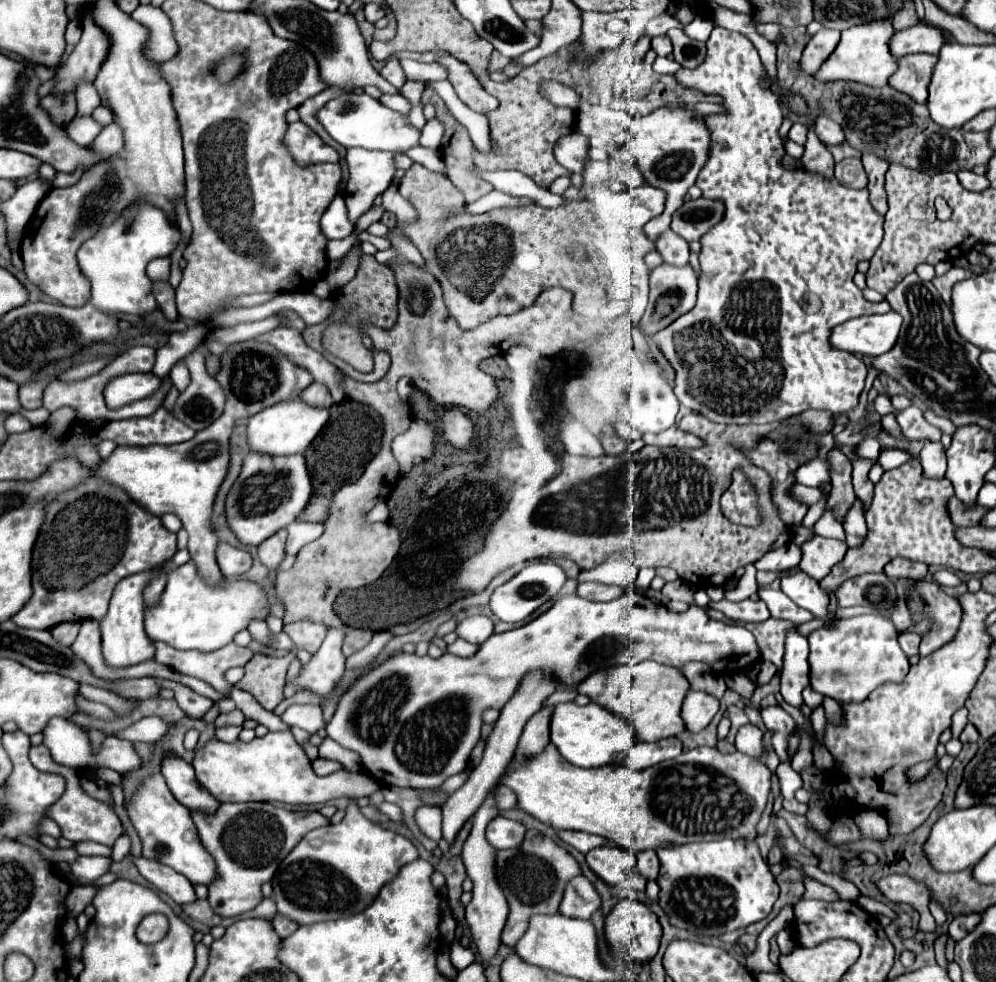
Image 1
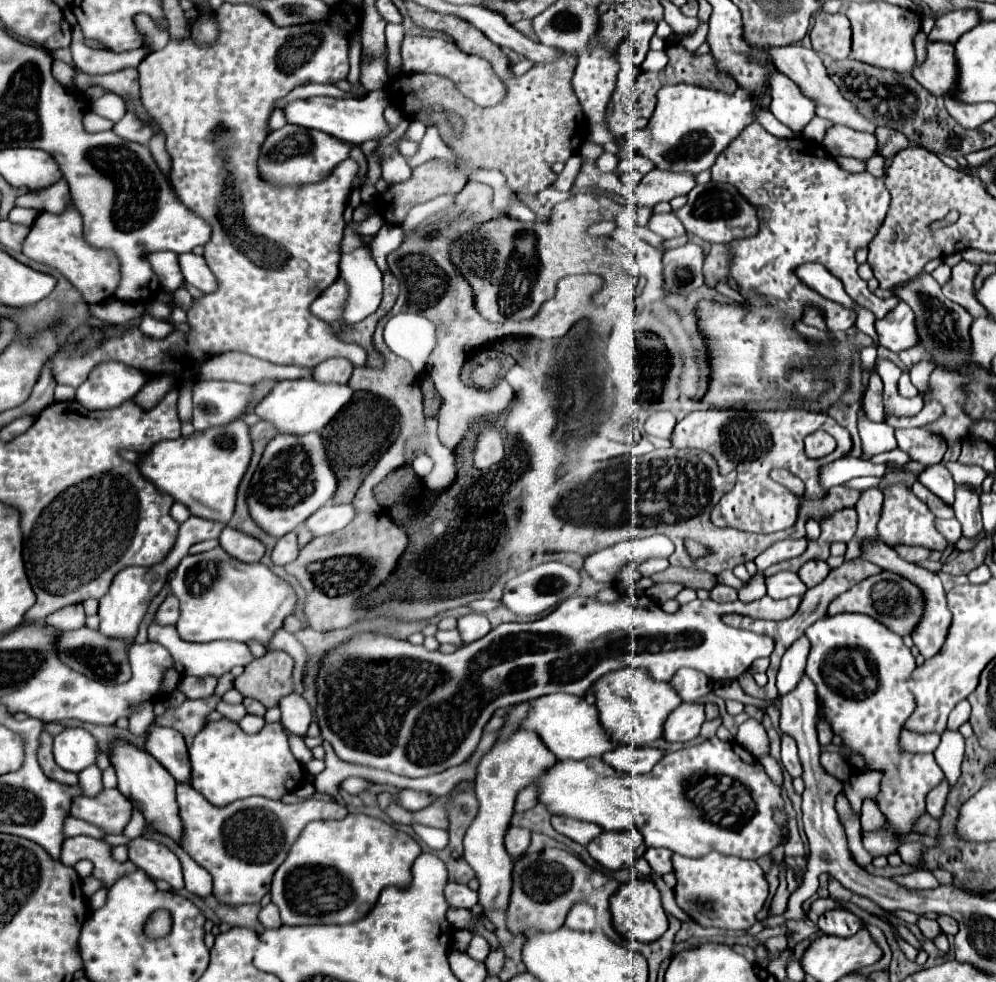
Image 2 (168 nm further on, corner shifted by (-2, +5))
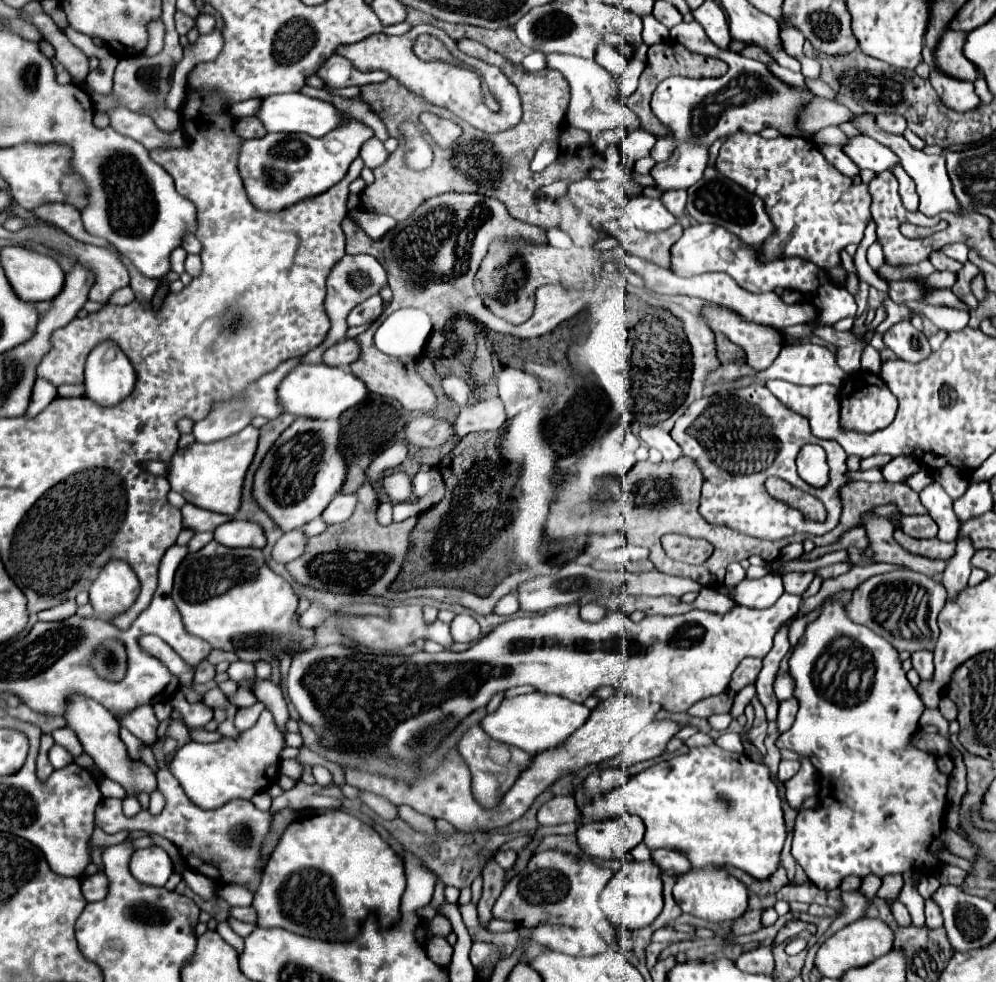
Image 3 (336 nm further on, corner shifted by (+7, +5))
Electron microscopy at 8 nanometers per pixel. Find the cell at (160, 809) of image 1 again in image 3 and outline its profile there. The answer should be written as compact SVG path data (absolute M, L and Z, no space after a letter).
M71 698L65 720L67 726L79 736L83 750L95 760L95 766L103 772L103 776L119 782L125 788L127 796L137 796L143 792L151 794L157 790L155 772L145 762L133 762L133 758L129 758L127 746L119 738L119 722L113 718L113 714L109 714L109 710L87 698Z

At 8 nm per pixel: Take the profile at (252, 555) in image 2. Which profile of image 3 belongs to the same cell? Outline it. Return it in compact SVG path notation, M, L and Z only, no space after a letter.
M229 520L215 530L215 540L227 548L263 548L261 526L247 520Z

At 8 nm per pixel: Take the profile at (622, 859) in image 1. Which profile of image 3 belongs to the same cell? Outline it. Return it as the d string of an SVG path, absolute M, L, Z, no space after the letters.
M623 814L613 820L585 822L577 828L575 836L581 850L591 858L625 858L641 840L645 826L641 818Z

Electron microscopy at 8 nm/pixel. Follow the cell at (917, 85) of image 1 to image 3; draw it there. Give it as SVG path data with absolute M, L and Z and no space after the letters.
M957 30L945 32L933 52L935 68L951 78L975 82L979 74L977 68L961 54L963 42L965 42L965 32L957 32Z

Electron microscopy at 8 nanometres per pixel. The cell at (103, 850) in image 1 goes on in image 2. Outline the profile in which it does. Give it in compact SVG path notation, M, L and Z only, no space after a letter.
M140 836L134 838L128 846L130 846L130 862L134 862L140 870L144 870L148 876L154 876L154 880L168 882L174 890L184 888L180 860L166 844L146 840Z

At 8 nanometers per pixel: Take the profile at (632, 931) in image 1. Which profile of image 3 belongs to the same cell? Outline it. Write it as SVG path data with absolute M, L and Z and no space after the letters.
M631 862L625 864L605 886L601 892L601 910L609 918L611 924L623 926L627 930L639 930L649 926L663 908L663 896L661 896L661 878L657 866L651 866L651 862Z

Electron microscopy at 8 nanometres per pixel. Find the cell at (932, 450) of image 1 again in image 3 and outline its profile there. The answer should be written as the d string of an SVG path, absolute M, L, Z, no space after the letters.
M931 482L921 490L921 502L929 510L929 516L937 522L937 538L943 542L953 542L959 534L959 518L953 512L953 500L947 496L939 482Z

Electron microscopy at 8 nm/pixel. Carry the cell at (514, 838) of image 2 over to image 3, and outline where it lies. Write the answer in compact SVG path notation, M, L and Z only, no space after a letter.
M499 850L499 852L495 854L495 862L497 862L501 868L511 868L511 866L515 864L515 858L517 858L515 850Z

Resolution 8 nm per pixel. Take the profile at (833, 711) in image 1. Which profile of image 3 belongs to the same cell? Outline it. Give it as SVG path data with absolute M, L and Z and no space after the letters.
M781 760L779 762L779 780L789 780L793 778L801 768L801 762L797 760Z

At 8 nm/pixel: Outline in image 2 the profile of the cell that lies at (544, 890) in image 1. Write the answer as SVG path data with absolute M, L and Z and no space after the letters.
M546 848L546 850L542 850L542 852L536 852L536 854L528 854L528 856L524 856L524 858L520 858L520 860L518 860L518 862L514 862L514 872L512 872L512 894L510 894L510 902L508 902L508 910L506 910L506 922L508 922L508 928L510 928L510 932L512 932L512 934L522 934L522 930L526 930L526 928L536 928L536 930L540 930L540 932L554 932L554 930L558 930L558 928L560 928L560 926L562 926L562 924L564 924L564 920L566 920L566 914L568 914L568 910L570 910L570 908L572 908L572 906L574 906L574 904L578 904L578 902L582 902L582 900L584 900L584 902L586 902L586 904L590 904L590 906L594 906L594 908L596 908L596 922L600 923L601 921L606 921L607 924L609 924L606 929L603 928L602 932L608 936L611 940L611 936L613 934L617 934L622 941L622 944L618 944L618 945L623 945L623 939L622 937L615 931L614 927L612 926L612 918L611 918L611 912L608 909L609 905L610 905L610 896L612 896L612 894L614 894L614 892L616 892L616 890L618 890L618 886L620 886L620 884L618 884L618 882L616 882L616 880L614 880L614 878L612 878L612 876L606 876L606 874L602 874L602 872L598 872L598 870L592 870L592 868L590 868L590 866L584 866L584 862L582 862L582 860L580 860L580 858L576 858L576 856L574 856L574 854L570 854L570 852L566 852L566 850L560 850L560 848Z

